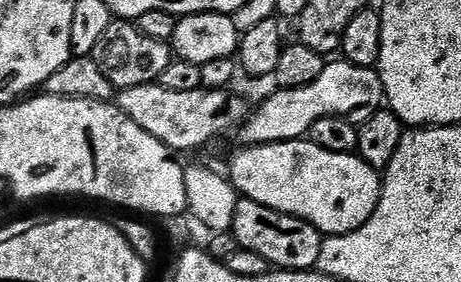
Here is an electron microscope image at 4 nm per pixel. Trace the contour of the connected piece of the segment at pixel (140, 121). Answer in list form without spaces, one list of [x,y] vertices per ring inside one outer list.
[[[142,85],[120,89],[117,93],[117,107],[141,131],[149,131],[153,139],[165,143],[172,151],[199,149],[226,133],[234,134],[243,128],[249,116],[249,105],[243,97],[234,97],[227,89],[205,89],[197,91],[165,91],[160,85]]]

